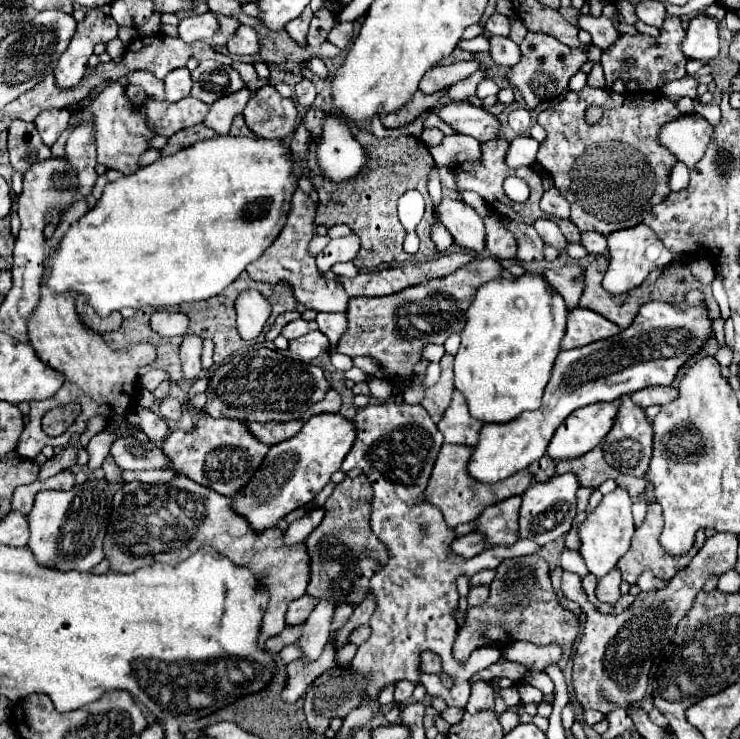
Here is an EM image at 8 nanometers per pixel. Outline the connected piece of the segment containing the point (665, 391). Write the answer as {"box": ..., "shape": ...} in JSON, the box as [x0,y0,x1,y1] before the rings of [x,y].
{"box":[631,386,677,408],"shape":[[[649,386],[631,394],[631,400],[641,408],[653,404],[667,404],[671,402],[671,398],[677,398],[677,390],[673,386]]]}

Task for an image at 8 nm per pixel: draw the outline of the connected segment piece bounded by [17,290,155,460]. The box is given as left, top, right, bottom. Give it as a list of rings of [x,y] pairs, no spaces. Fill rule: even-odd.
[[[43,290],[39,306],[37,306],[37,314],[33,314],[33,318],[29,320],[29,344],[33,346],[35,354],[39,356],[43,364],[51,366],[53,370],[65,376],[65,382],[55,392],[55,396],[41,402],[31,402],[29,422],[23,428],[23,434],[17,446],[19,456],[27,460],[33,460],[43,450],[43,446],[65,448],[73,434],[85,432],[87,422],[93,416],[101,416],[105,420],[125,416],[133,408],[135,398],[139,394],[137,370],[141,366],[153,364],[155,360],[155,346],[149,346],[149,344],[135,344],[125,350],[111,350],[101,338],[101,334],[93,334],[91,330],[85,330],[85,326],[81,326],[73,306],[75,306],[75,300],[71,294],[49,294],[49,290]],[[71,402],[81,404],[81,414],[73,422],[73,426],[57,438],[47,436],[41,428],[41,418],[45,416],[45,412]]]

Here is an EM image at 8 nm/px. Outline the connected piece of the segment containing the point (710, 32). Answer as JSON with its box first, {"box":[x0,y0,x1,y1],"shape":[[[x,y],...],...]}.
{"box":[683,12,719,61],"shape":[[[699,12],[691,18],[683,50],[688,59],[709,61],[719,54],[719,20]]]}

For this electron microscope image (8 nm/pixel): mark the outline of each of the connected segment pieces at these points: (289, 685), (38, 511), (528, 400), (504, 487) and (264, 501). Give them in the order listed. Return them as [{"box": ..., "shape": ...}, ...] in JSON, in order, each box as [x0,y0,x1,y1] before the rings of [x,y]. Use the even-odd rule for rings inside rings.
[{"box":[281,644,335,704],"shape":[[[331,644],[323,650],[323,654],[315,662],[295,660],[287,664],[287,680],[281,690],[281,700],[285,704],[297,702],[307,692],[307,688],[313,684],[313,680],[333,666],[335,666],[335,650]]]},{"box":[27,480,113,572],"shape":[[[87,480],[85,484],[77,484],[69,492],[55,492],[55,490],[39,492],[35,496],[33,510],[27,514],[27,522],[29,522],[27,548],[33,552],[37,564],[45,566],[45,568],[55,568],[61,572],[69,572],[75,568],[79,572],[89,572],[93,566],[97,566],[103,560],[101,544],[103,544],[103,536],[107,532],[111,498],[113,498],[113,488],[105,480]]]},{"box":[455,274,565,424],"shape":[[[523,274],[515,282],[505,278],[493,280],[477,290],[473,304],[467,310],[467,324],[461,332],[459,352],[455,354],[455,386],[463,394],[473,418],[481,422],[507,424],[521,412],[537,410],[541,406],[543,388],[549,382],[565,334],[565,318],[565,300],[537,274]]]},{"box":[423,444,533,528],"shape":[[[443,444],[439,450],[439,456],[435,460],[429,484],[423,494],[425,502],[429,502],[431,506],[437,506],[443,512],[443,518],[449,528],[475,520],[477,514],[481,514],[481,510],[497,504],[501,500],[507,500],[511,496],[521,496],[533,484],[533,476],[527,470],[523,470],[521,474],[513,474],[513,478],[507,478],[505,482],[497,482],[493,486],[481,486],[481,482],[473,482],[473,478],[469,478],[469,474],[465,474],[465,462],[469,462],[469,454],[473,454],[473,448],[469,448],[469,446]]]},{"box":[231,414,353,532],"shape":[[[339,414],[309,418],[293,438],[269,448],[253,478],[231,498],[233,512],[243,516],[255,532],[275,526],[283,516],[309,504],[323,490],[331,474],[339,470],[349,446],[353,446],[353,424],[349,420]]]}]

